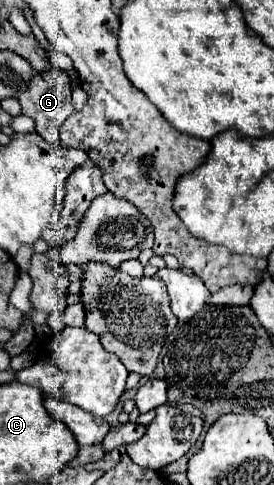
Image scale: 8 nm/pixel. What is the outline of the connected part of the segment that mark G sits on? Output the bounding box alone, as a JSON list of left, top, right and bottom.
[18,67,74,143]

